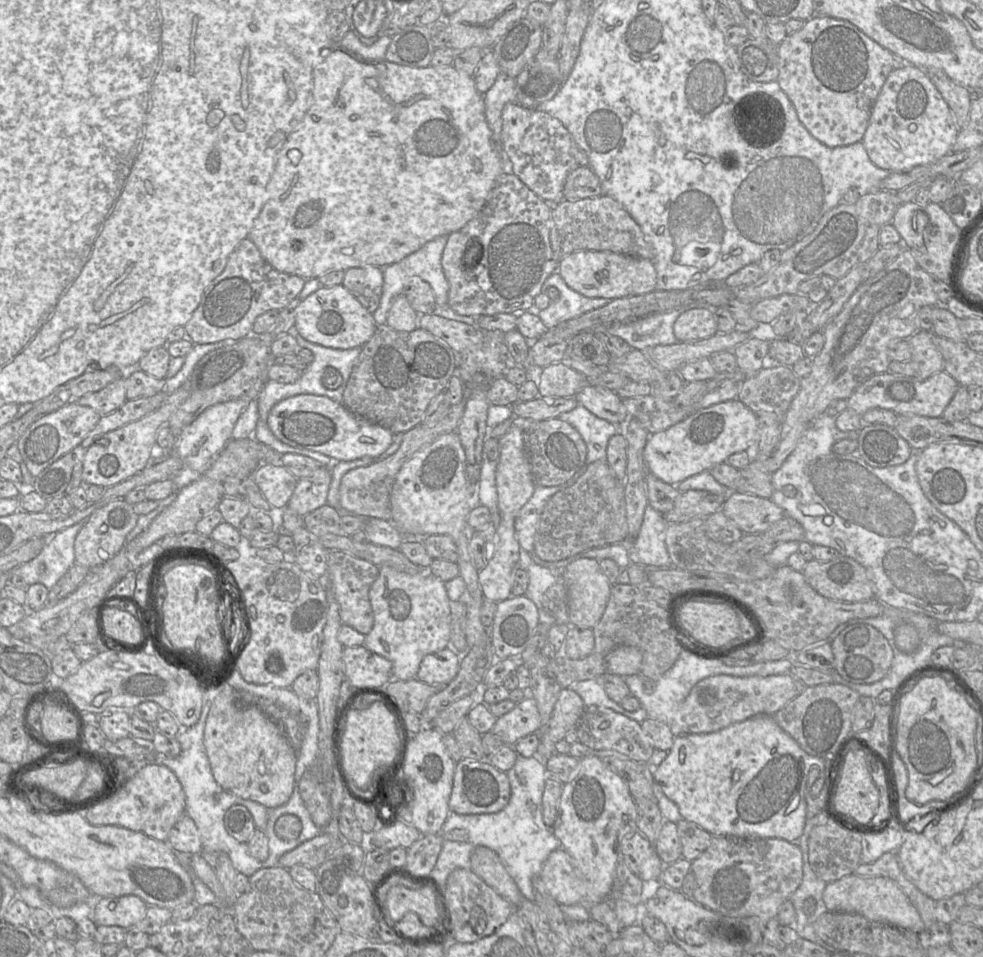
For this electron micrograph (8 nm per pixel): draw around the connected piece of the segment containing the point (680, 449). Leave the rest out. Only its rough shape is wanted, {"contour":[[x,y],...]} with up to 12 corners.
{"contour":[[737,398],[649,435],[646,472],[677,486],[752,451]]}

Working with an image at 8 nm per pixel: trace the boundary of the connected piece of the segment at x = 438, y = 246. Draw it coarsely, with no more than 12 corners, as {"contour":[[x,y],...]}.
{"contour":[[449,235],[383,268],[377,325],[386,324],[395,297],[420,277],[437,306],[449,308],[442,254]]}

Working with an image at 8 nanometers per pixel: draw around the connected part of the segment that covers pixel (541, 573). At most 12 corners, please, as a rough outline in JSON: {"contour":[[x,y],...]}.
{"contour":[[521,547],[518,567],[528,573],[524,595],[535,604],[539,623],[554,625],[544,610],[545,592],[562,571],[536,564]]}

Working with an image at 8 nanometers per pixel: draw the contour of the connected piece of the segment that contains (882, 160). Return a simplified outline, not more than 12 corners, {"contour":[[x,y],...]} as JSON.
{"contour":[[893,69],[862,143],[908,173],[951,153],[950,107],[924,69]]}

